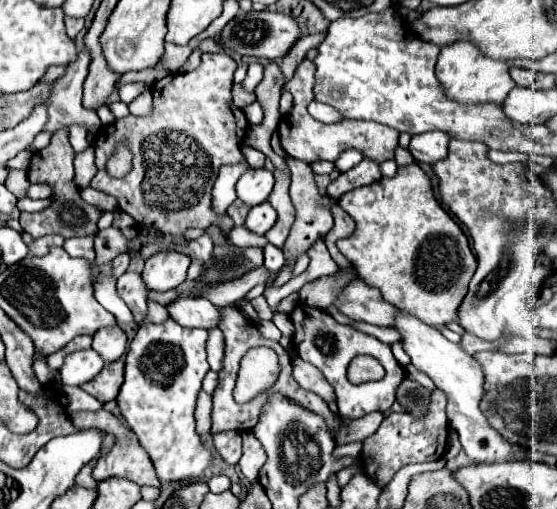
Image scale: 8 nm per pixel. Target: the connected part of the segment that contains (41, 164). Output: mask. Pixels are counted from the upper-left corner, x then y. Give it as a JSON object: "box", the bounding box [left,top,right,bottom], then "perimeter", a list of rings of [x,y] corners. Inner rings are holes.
{"box":[19,130,103,238],"perimeter":[[[57,130],[47,148],[33,152],[31,162],[29,162],[29,170],[27,170],[29,182],[31,184],[47,184],[53,190],[49,208],[35,212],[35,214],[21,212],[21,218],[19,218],[21,228],[25,232],[29,232],[33,238],[39,238],[45,234],[59,234],[63,238],[75,238],[75,236],[93,236],[97,232],[97,220],[101,218],[103,210],[87,204],[79,196],[79,188],[73,182],[73,178],[75,178],[73,158],[75,158],[75,152],[67,140],[67,130]]]}

